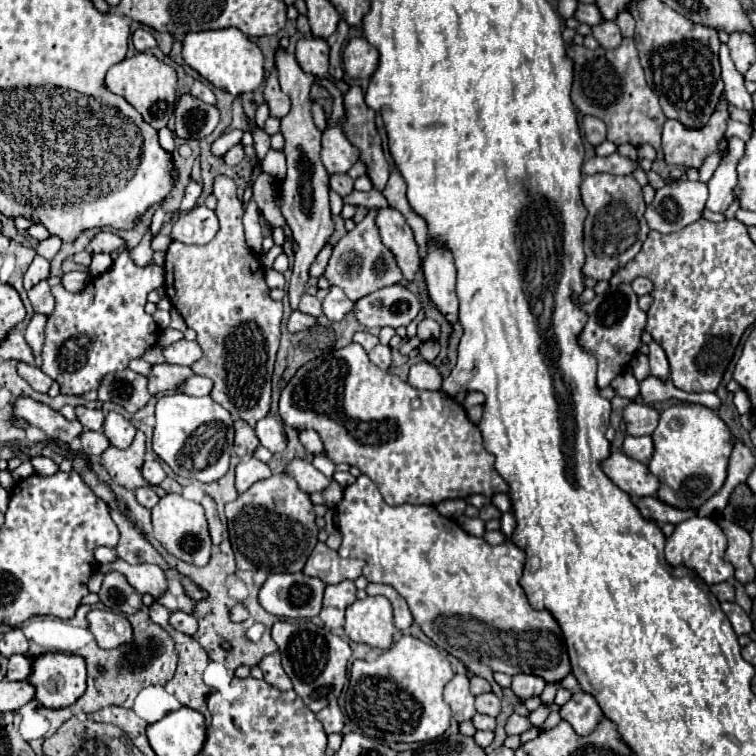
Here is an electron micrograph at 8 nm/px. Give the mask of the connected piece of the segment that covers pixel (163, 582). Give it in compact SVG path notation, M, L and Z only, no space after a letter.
M115 558L113 562L99 566L101 574L109 574L113 570L121 572L129 580L129 584L137 592L141 592L141 594L149 592L153 598L157 598L159 594L163 594L167 590L167 578L165 578L163 570L159 566L155 566L155 564L137 564L137 566L131 566L125 560Z

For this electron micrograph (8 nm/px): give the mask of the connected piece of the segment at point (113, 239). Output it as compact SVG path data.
M97 232L89 242L89 250L93 254L97 254L97 252L107 252L109 254L113 250L119 250L121 246L123 246L123 240L113 232Z

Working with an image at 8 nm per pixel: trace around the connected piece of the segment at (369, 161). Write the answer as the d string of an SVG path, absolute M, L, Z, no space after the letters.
M351 86L343 96L343 102L347 110L347 122L343 130L351 144L361 150L361 162L367 164L367 174L373 182L373 188L383 190L389 178L389 164L385 160L381 138L375 128L375 112L365 104L359 86Z

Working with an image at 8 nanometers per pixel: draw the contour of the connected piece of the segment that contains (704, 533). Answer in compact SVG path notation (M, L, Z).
M693 516L681 524L675 526L675 532L671 534L671 538L667 538L667 546L665 546L665 558L669 564L679 566L679 564L687 564L689 568L693 568L707 584L719 584L719 582L727 582L733 578L733 566L729 562L723 560L727 548L727 538L721 530L721 526L711 520L711 518L699 518Z

